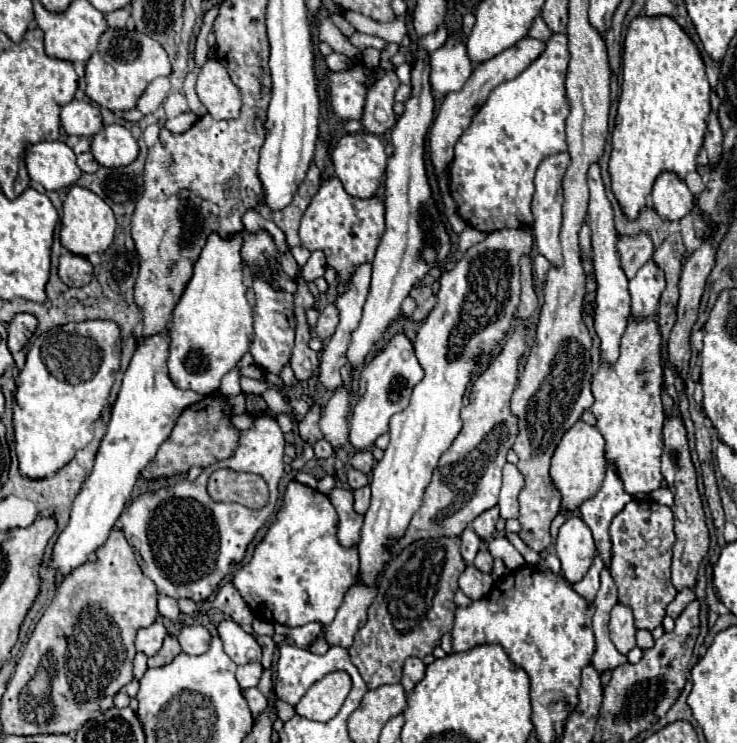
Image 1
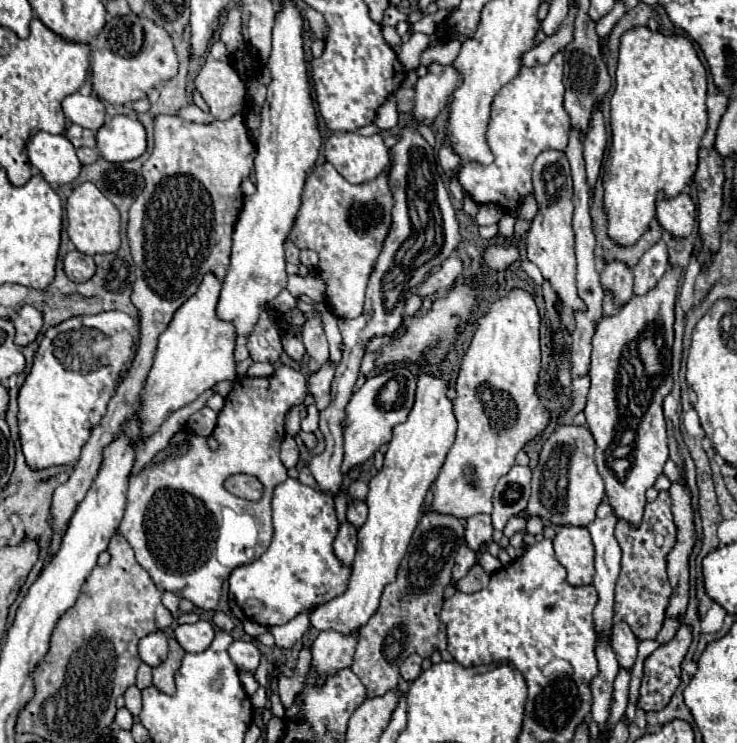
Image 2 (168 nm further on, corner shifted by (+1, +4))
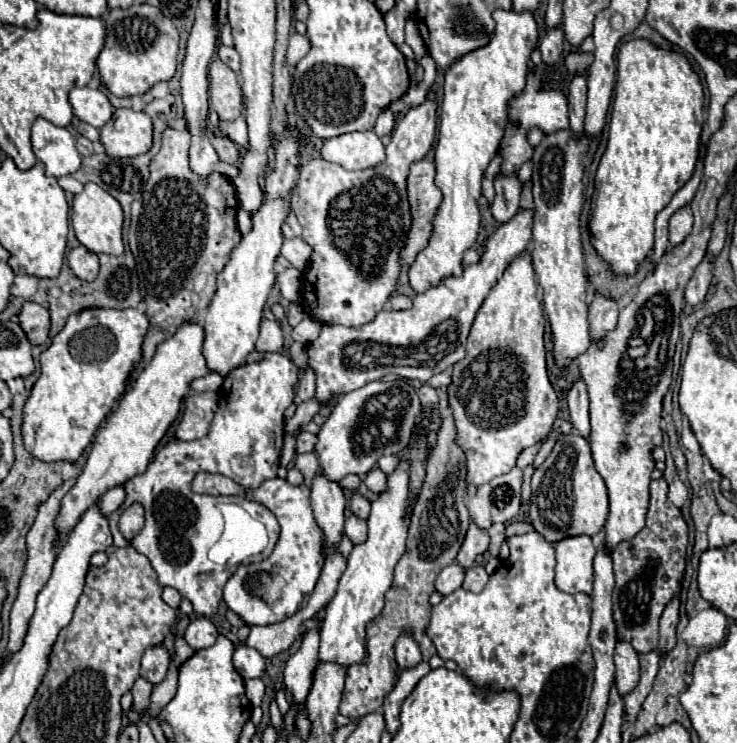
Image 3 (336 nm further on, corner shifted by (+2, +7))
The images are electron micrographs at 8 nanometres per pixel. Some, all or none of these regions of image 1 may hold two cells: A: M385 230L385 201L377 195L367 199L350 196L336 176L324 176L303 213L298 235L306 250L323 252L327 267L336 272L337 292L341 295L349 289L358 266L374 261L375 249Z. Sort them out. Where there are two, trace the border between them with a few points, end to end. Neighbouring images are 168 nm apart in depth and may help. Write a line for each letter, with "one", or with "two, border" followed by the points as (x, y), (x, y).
A: one

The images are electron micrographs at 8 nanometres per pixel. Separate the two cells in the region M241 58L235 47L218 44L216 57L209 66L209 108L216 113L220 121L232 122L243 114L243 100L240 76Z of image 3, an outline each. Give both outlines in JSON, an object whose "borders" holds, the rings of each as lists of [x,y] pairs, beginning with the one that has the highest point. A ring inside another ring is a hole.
{"borders":[[[[218,44],[216,57],[220,58],[223,63],[226,63],[232,71],[239,74],[241,69],[241,58],[239,53],[236,52],[235,47]]],[[[214,57],[209,66],[209,108],[216,113],[220,121],[232,122],[243,114],[243,100],[240,76],[220,58]]]]}

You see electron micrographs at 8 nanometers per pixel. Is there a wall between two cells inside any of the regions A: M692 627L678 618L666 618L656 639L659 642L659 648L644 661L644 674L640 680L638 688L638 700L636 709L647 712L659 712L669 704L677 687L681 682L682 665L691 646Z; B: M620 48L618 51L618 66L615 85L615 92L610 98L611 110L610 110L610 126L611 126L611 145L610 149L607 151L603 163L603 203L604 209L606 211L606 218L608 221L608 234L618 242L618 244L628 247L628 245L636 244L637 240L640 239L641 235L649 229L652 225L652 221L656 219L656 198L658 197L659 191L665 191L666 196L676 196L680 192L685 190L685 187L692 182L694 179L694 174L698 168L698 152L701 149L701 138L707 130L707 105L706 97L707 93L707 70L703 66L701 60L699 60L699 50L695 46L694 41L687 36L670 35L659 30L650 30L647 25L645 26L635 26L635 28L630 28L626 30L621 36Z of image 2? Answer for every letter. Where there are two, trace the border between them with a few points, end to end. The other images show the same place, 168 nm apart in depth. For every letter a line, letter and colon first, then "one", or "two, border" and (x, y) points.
A: two, border (682, 622), (668, 641), (659, 644)
B: one

